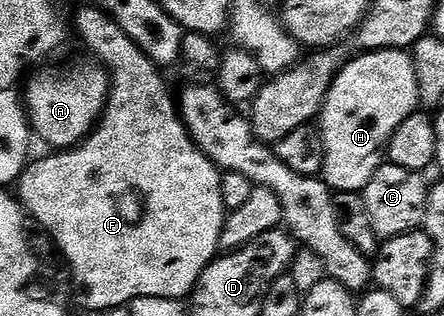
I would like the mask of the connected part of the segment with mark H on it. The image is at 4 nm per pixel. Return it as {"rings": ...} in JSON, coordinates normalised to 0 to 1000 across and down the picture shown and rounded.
{"rings":[[[856,155],[842,168],[815,168],[782,196],[750,247],[750,269],[732,304],[732,335],[718,361],[718,405],[732,446],[732,582],[761,611],[813,611],[822,601],[849,532],[869,506],[881,427],[890,427],[908,377],[941,354],[946,313],[930,187],[919,165],[901,155]]]}

